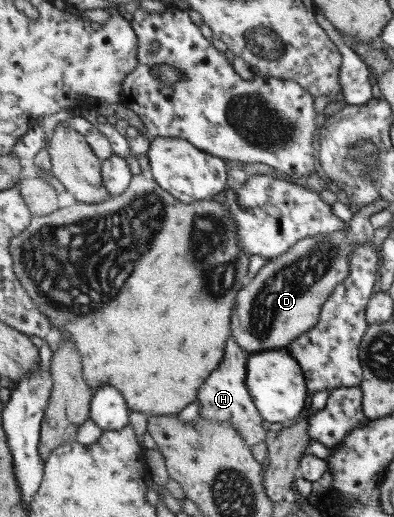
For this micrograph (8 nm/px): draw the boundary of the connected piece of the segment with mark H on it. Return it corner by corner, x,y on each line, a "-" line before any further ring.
233,336
228,340
228,350
221,366
209,375
207,382
200,388
200,395
197,403
201,403
201,418
207,421
231,421
245,437
245,441
250,446
267,443
269,432
267,423
263,420
259,409
253,402
252,394
248,389
248,360
253,353
245,350

